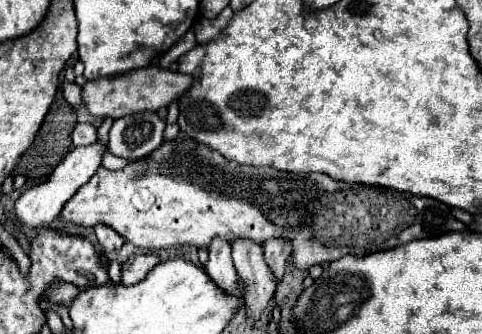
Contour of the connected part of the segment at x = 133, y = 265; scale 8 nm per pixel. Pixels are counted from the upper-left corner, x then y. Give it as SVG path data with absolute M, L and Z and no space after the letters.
M154 254L134 256L132 260L128 260L128 262L122 266L122 280L120 280L120 284L130 286L130 284L140 282L158 262L160 262L160 260L158 260L158 256L154 256Z

